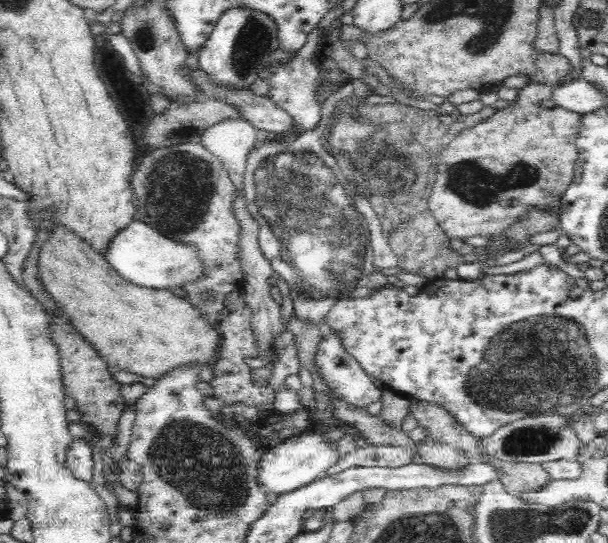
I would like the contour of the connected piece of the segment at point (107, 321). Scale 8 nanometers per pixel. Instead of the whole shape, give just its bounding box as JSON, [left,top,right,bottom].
[38,224,220,379]

